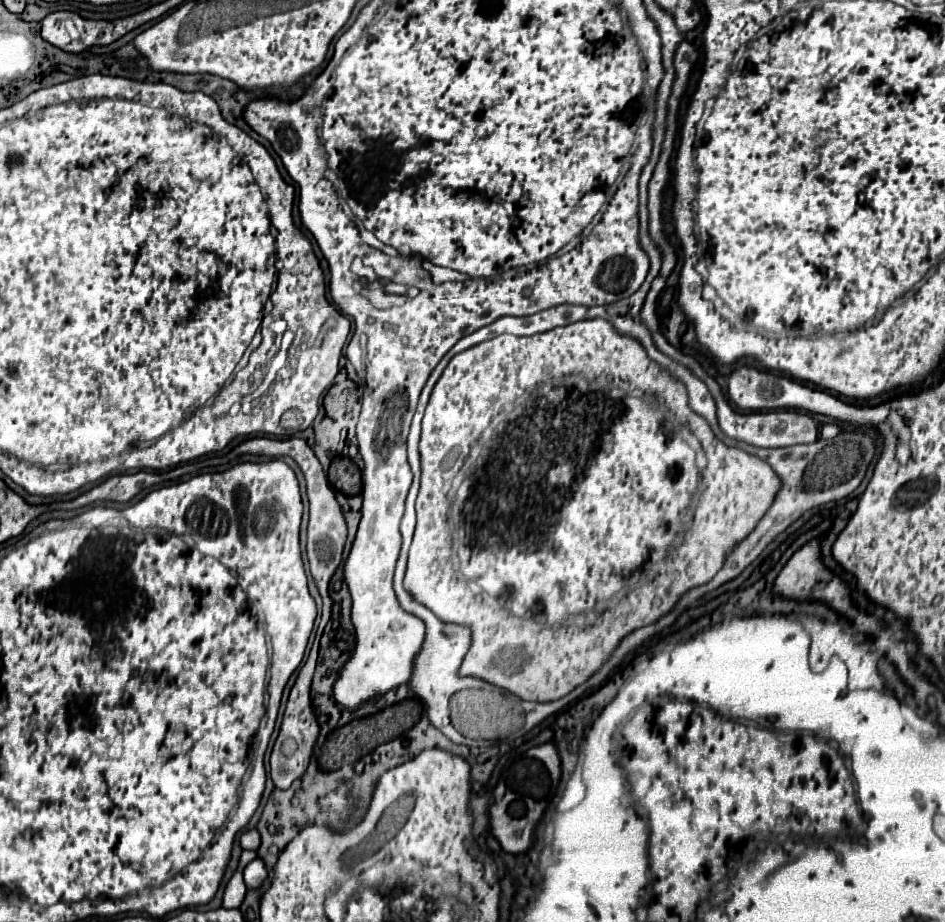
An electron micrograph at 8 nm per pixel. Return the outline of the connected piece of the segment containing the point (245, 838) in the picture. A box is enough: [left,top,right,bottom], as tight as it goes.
[240,828,260,850]

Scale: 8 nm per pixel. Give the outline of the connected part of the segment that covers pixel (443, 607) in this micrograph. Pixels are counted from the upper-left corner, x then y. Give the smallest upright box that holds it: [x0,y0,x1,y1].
[404,318,780,702]

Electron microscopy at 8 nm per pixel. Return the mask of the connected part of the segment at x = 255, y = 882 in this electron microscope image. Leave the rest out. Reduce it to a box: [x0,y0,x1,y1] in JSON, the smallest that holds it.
[244,858,268,890]

